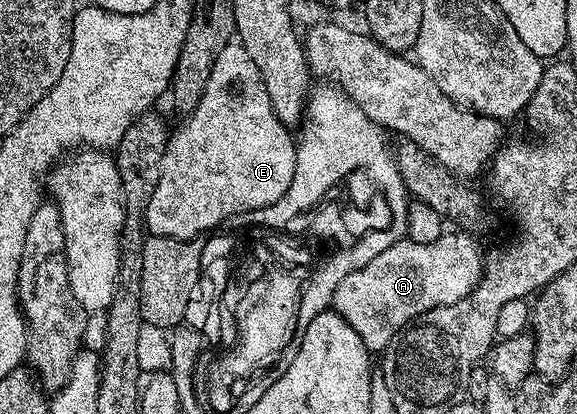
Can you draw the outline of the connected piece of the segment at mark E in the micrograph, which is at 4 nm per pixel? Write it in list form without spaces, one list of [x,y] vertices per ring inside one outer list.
[[[230,44],[217,57],[200,102],[184,122],[187,123],[167,139],[160,179],[149,202],[147,228],[152,235],[198,238],[222,227],[219,225],[226,218],[234,219],[250,210],[282,202],[293,184],[297,142],[294,137],[291,139],[292,131],[277,120],[269,92],[265,92],[265,80],[261,80],[257,64],[253,64],[243,46]]]

